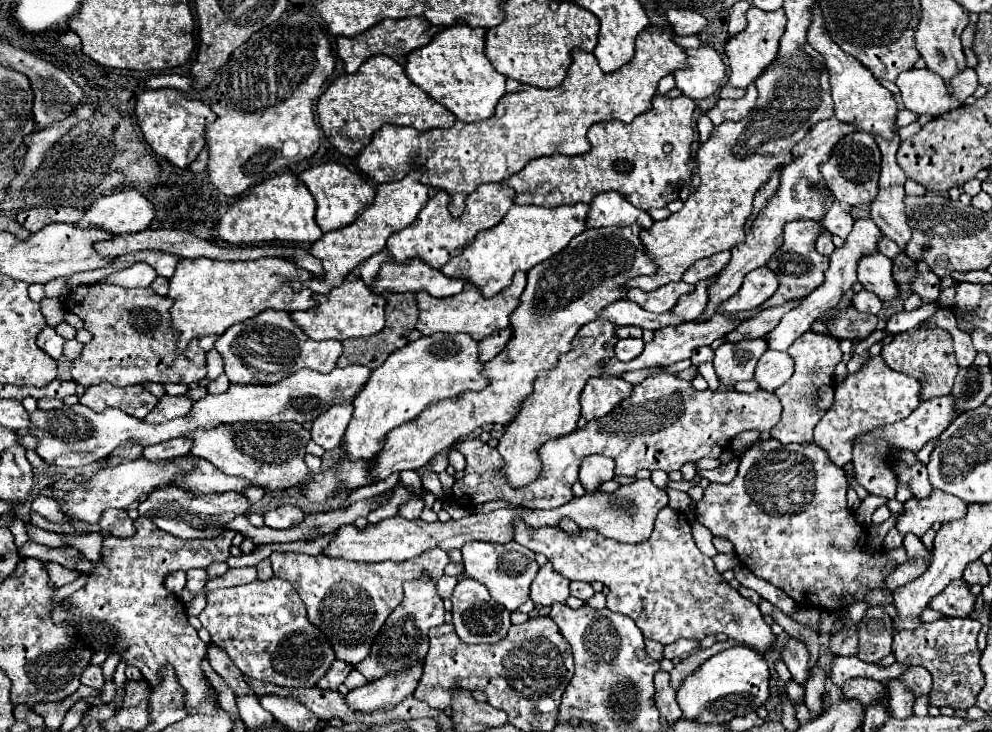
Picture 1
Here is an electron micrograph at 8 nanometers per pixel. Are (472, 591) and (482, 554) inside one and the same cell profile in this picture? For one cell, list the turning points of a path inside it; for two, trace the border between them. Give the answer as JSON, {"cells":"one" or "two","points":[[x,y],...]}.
{"cells":"two","points":[[463,576],[470,577],[471,579],[475,579],[475,581],[482,583],[489,590],[491,597],[497,603],[504,605],[510,612]]}

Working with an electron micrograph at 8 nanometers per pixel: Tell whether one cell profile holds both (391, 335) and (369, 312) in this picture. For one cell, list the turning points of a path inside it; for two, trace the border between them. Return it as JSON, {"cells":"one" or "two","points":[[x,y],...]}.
{"cells":"two","points":[[342,340],[368,337],[383,330],[386,323],[385,307],[387,306],[385,295]]}

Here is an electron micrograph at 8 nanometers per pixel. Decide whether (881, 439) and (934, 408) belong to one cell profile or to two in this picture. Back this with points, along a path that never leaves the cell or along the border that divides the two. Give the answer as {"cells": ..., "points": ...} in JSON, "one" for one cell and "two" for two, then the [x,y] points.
{"cells":"one","points":[[921,438]]}

